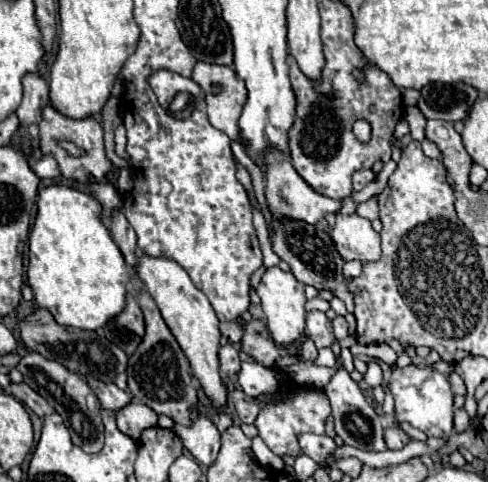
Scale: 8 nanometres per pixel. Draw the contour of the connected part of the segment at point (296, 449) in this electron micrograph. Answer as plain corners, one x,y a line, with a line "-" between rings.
288,384
288,388
278,390
272,394
274,402
268,402
270,394
258,396
264,406
260,408
260,414
254,420
254,426
258,428
258,436
266,442
266,446
278,454
278,456
292,456
298,458
302,456
302,448
298,446
298,434
312,432
312,434
324,434
326,432
326,418
330,414
330,402
324,394
324,390
314,390
314,388
304,388
296,384

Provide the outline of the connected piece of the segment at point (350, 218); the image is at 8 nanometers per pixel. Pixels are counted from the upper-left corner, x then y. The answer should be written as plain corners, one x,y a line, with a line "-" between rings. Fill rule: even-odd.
338,212
330,236
344,260
368,262
380,258
380,234
372,228
370,220
358,214

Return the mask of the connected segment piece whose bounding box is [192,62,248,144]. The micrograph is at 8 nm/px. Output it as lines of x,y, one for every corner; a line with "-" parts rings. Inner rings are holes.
198,62
194,66
194,72
192,72
192,80
196,84
200,84
200,88
206,92
206,112
208,112
208,118
210,118
210,124
214,128
218,128
220,132
228,134
232,140
244,144
244,138
240,134
240,128
238,128
238,118
242,114
242,108
246,104
246,98
248,98
248,90
246,90
246,84
236,76
236,72
228,66
218,66
218,64
204,64
204,62

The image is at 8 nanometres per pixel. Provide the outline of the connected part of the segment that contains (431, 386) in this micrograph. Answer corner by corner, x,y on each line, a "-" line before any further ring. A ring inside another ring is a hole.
408,364
404,368
394,366
390,376
390,394
394,398
394,418
396,422
408,422
412,428
422,430
426,436
448,440
454,432
452,428
452,400
450,382
444,374
432,368
432,364
416,366

